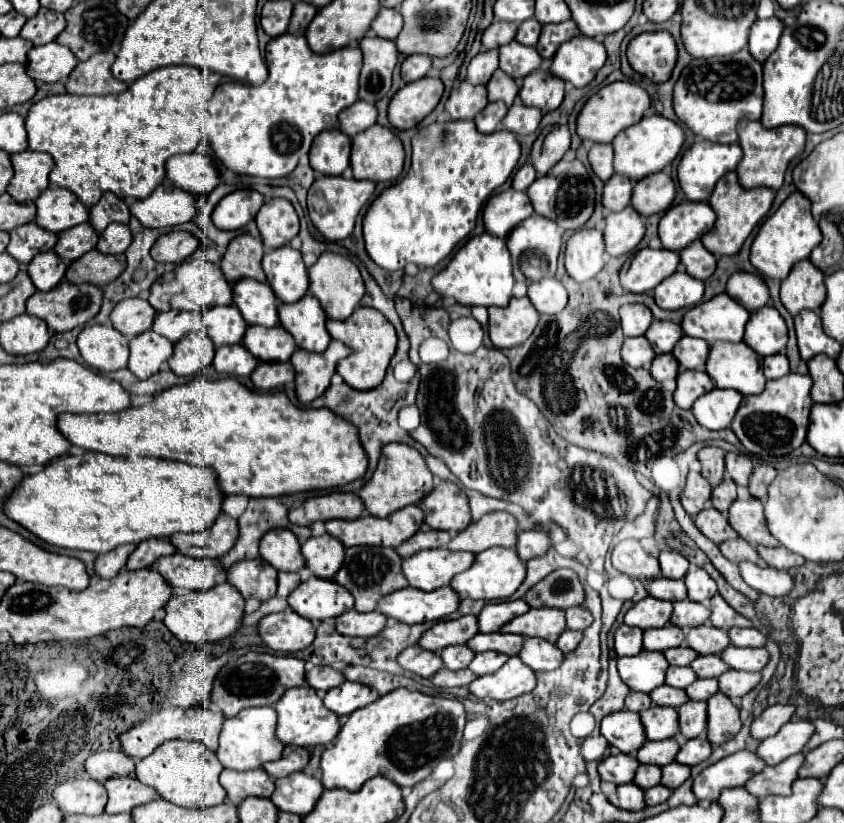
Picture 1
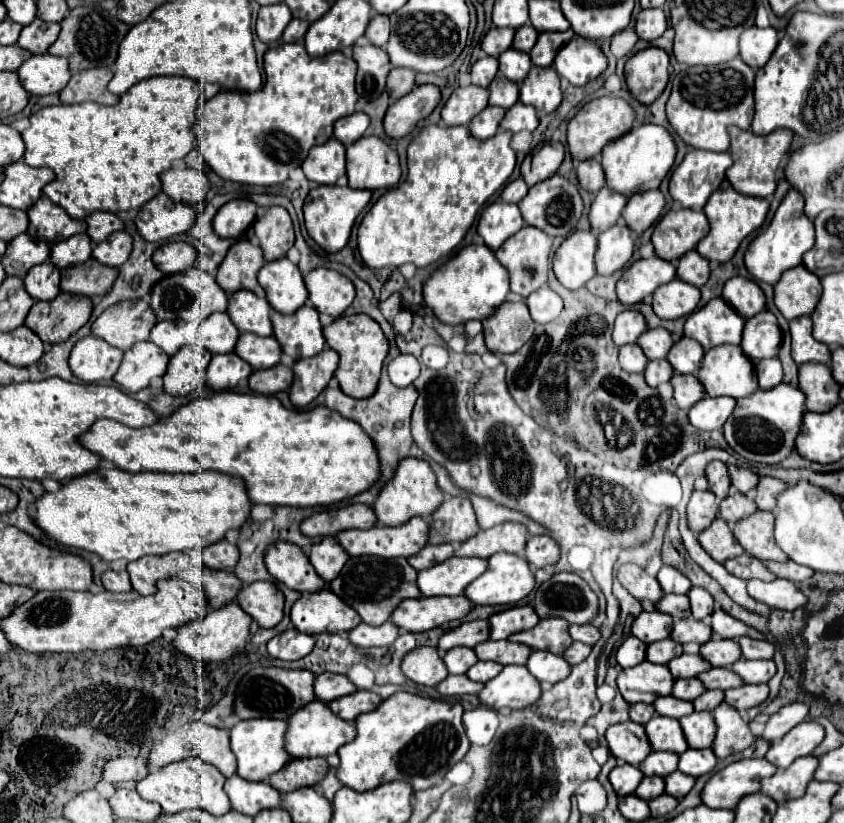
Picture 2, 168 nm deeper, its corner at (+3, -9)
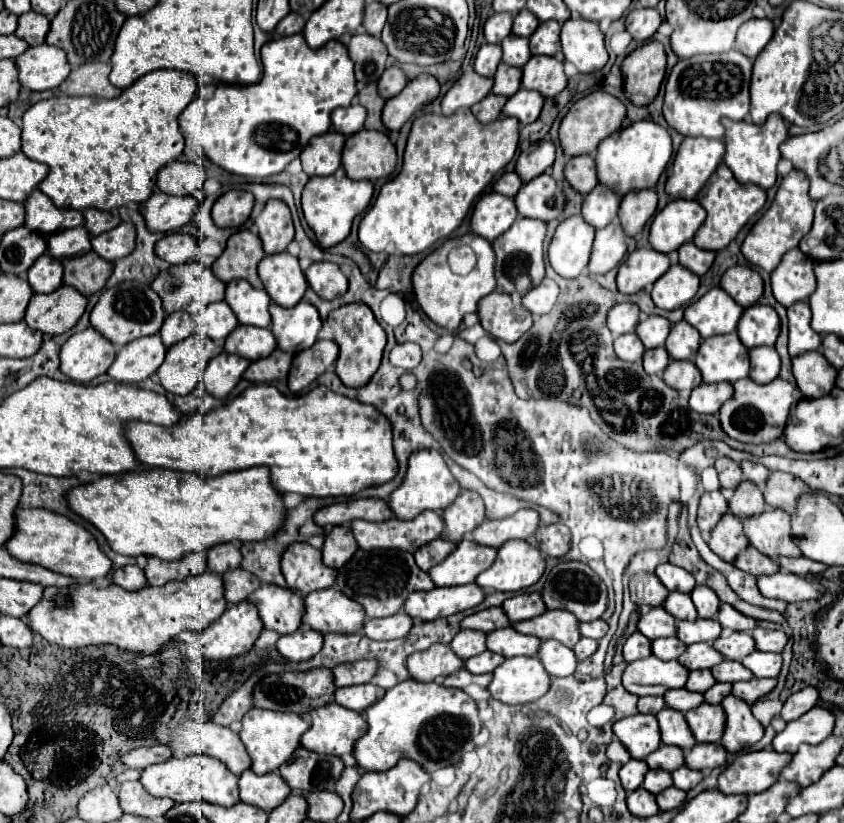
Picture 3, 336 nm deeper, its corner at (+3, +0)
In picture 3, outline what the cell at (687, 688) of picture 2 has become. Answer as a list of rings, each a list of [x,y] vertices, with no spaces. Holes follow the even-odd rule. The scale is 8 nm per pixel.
[[[702,669],[702,671],[690,671],[688,681],[686,681],[686,689],[688,689],[688,691],[704,693],[704,691],[710,689],[714,683],[716,683],[716,679],[712,677],[712,673],[710,673],[708,669]]]

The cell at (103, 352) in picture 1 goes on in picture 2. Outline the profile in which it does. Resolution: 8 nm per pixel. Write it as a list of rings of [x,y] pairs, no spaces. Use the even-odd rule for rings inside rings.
[[[86,336],[74,344],[68,364],[76,378],[94,384],[100,380],[112,380],[118,372],[122,356],[124,352],[118,348],[112,348],[96,336]]]

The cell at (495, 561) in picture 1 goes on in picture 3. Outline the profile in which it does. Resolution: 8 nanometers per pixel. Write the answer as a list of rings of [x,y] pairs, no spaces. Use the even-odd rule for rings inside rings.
[[[510,539],[498,549],[492,567],[476,577],[476,583],[488,591],[522,591],[534,585],[544,573],[542,553],[528,541]]]

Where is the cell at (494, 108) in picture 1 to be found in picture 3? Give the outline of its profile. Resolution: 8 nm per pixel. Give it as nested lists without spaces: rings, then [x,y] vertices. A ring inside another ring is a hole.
[[[490,93],[488,97],[484,97],[480,103],[476,103],[472,107],[472,113],[476,115],[476,119],[480,123],[492,123],[492,121],[496,121],[500,117],[500,111],[502,111],[502,107],[504,107],[506,101],[508,99],[504,95]]]

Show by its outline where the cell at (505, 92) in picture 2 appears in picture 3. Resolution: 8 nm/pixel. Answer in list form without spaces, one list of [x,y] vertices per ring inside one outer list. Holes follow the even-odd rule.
[[[500,63],[498,71],[494,75],[494,89],[492,89],[492,93],[504,95],[504,97],[512,97],[520,89],[520,79],[522,79],[522,71],[520,69],[510,67],[506,63]]]

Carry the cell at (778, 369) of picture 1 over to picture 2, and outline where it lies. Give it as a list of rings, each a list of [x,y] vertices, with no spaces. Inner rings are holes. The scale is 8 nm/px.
[[[778,358],[760,360],[760,362],[756,362],[756,374],[758,374],[760,388],[770,390],[782,382],[782,364]]]

